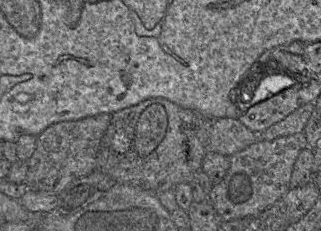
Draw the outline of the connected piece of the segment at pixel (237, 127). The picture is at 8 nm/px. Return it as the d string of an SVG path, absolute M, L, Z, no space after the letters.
M236 118L213 120L207 152L230 157L259 140L259 134L248 129Z

